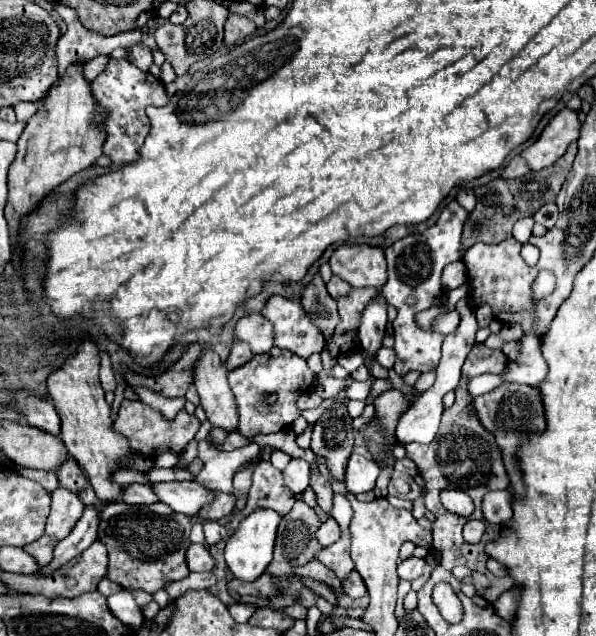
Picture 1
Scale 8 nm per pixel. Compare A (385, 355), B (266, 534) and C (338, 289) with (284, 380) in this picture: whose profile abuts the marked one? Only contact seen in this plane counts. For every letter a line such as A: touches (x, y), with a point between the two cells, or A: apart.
A: apart
B: apart
C: apart

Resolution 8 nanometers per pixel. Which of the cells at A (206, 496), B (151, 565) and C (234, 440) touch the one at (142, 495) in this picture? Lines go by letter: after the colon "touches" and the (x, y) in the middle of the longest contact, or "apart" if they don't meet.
A: touches (155, 492)
B: touches (139, 505)
C: apart

